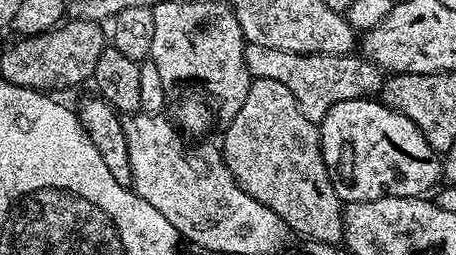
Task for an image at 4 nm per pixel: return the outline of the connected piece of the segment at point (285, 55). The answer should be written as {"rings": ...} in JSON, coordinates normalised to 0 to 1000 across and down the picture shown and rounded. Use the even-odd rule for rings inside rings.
{"rings":[[[542,173],[537,259],[557,310],[599,306],[616,337],[634,337],[660,447],[686,475],[702,475],[739,400],[792,392],[829,365],[840,341],[842,286],[829,251],[787,212],[706,220],[704,212],[643,212],[634,196],[599,196],[599,180]]]}

